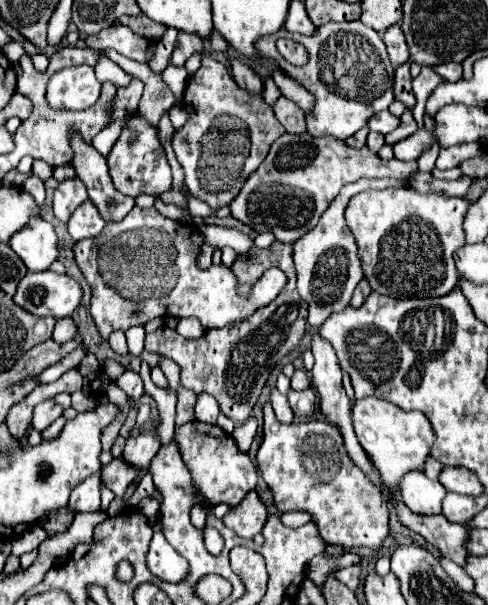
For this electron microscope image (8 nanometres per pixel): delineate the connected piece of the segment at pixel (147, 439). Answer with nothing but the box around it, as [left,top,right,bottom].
[122,418,162,470]

